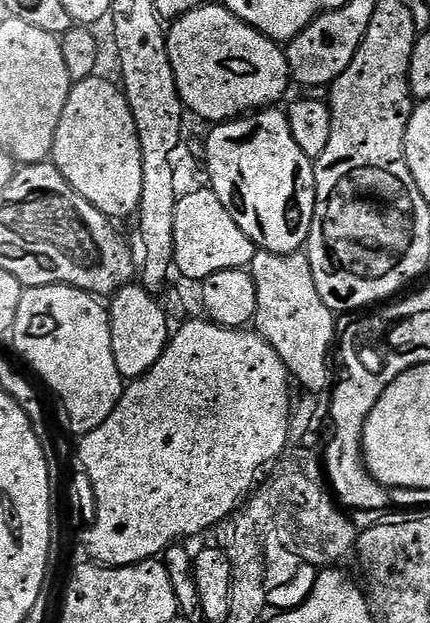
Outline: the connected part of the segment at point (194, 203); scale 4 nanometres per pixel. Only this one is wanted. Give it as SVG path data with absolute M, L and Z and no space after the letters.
M209 188L179 198L172 236L176 238L174 270L191 278L194 284L201 284L216 272L245 270L256 253L253 240L240 232L240 224L228 216L228 208L220 204L220 196Z

